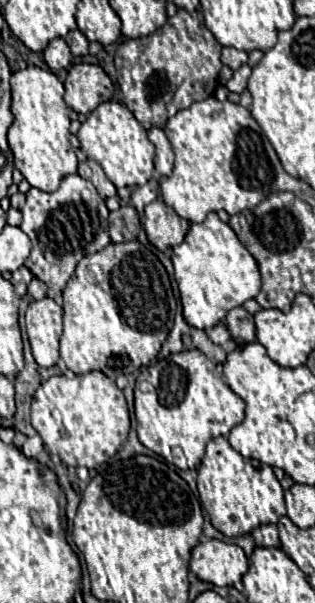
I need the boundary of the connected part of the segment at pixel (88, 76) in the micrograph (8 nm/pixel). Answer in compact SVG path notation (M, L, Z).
M74 64L64 80L64 102L78 114L90 114L94 106L110 100L114 86L108 74L96 64Z

